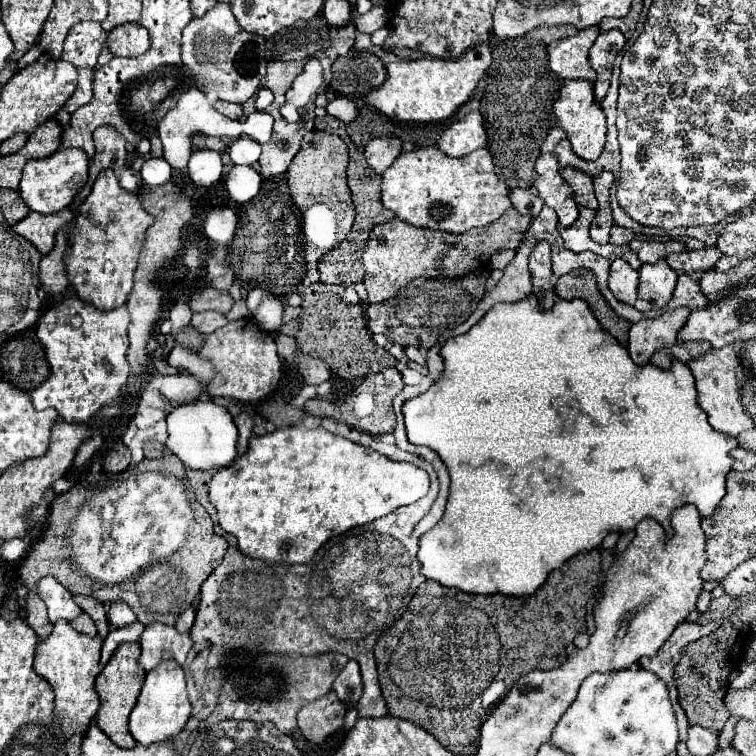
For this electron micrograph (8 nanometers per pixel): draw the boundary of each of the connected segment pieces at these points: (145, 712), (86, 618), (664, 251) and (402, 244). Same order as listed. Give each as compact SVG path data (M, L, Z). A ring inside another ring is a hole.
M162 661L154 671L146 673L138 703L130 713L128 729L140 745L152 745L152 743L168 741L184 729L184 725L190 717L190 711L192 711L192 705L188 701L186 679L184 679L182 667L176 661Z
M80 613L76 619L70 621L70 625L72 625L76 631L80 631L80 633L84 633L84 635L88 635L88 637L94 637L94 635L96 635L94 621L92 621L90 615L86 615L86 613Z
M634 239L630 243L630 249L638 255L640 263L656 263L658 259L664 259L670 251L684 249L680 243L654 243L654 241L638 241Z
M510 207L494 223L470 229L460 235L432 231L432 229L418 229L414 225L404 223L398 217L394 217L384 225L376 225L370 233L366 251L362 255L362 263L366 269L364 285L368 291L368 303L380 303L394 297L414 277L426 277L426 279L462 277L476 271L484 263L488 263L496 251L518 249L524 233L530 227L530 221L532 221L530 217L524 217Z

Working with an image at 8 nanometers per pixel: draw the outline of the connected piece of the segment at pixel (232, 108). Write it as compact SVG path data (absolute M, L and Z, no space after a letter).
M216 101L214 107L216 107L216 111L220 111L222 115L226 115L230 119L240 119L242 117L242 105L228 103L228 101Z

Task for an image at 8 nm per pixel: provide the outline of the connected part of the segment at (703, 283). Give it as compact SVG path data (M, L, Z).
M710 269L710 271L704 271L700 281L698 281L700 289L706 293L706 295L716 295L720 293L722 289L728 287L728 275L726 273L720 273L716 269Z

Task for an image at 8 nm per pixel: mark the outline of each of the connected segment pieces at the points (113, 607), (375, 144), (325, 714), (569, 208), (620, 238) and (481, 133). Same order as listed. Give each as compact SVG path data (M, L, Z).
M112 601L108 609L108 619L114 627L124 627L130 623L136 623L134 611L124 603L124 601Z
M380 137L380 139L372 139L366 145L364 157L368 161L368 165L376 171L376 173L384 173L394 159L400 155L402 151L402 141L398 137Z
M330 691L328 695L322 695L320 699L314 699L300 709L298 727L310 743L318 745L342 727L344 715L344 705L340 703L340 699L336 699L336 693Z
M550 153L540 155L536 161L536 195L556 211L562 227L570 227L578 217L578 205L572 199L572 189L562 181L558 159Z
M612 225L612 231L610 231L610 243L614 243L614 245L628 245L634 237L636 237L636 235L634 235L630 229Z
M468 113L464 119L454 121L438 139L438 149L450 157L468 155L474 149L486 147L486 131L480 113Z

